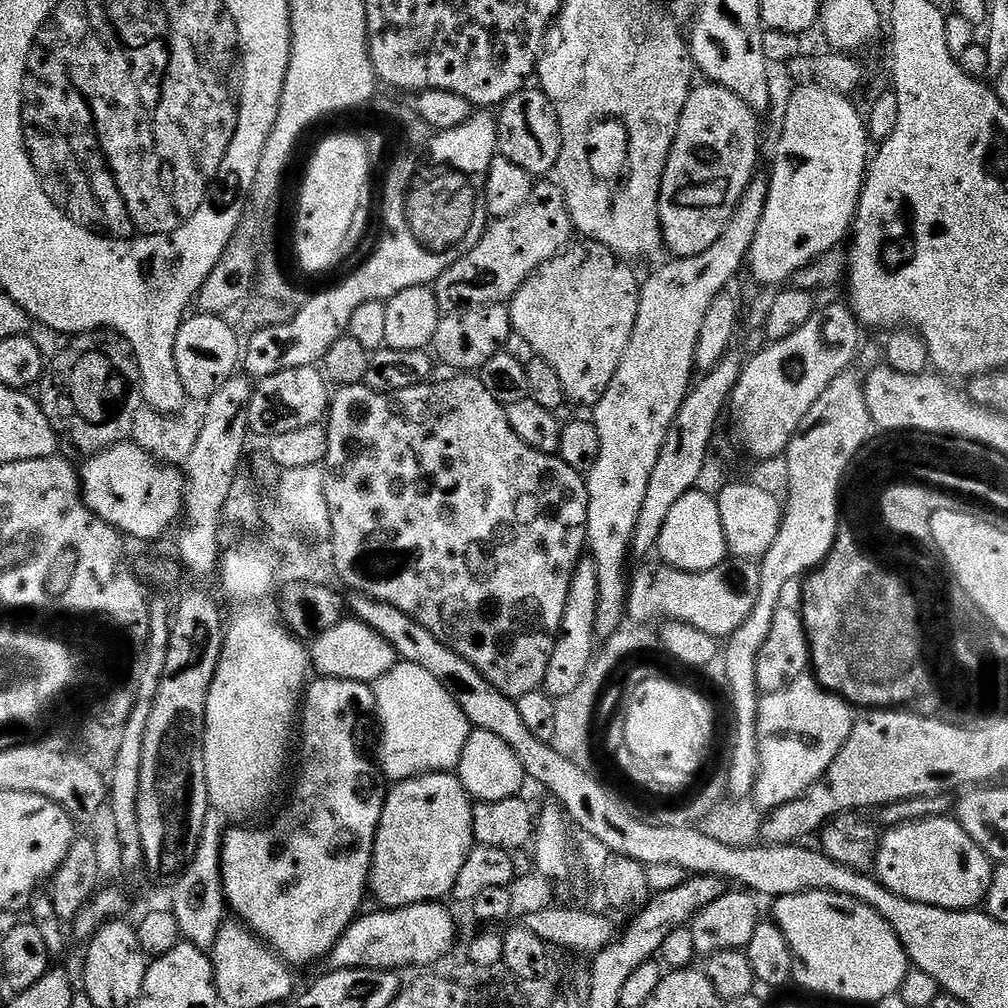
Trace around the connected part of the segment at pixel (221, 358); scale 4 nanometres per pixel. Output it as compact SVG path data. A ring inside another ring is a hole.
M189 315L180 325L176 339L176 361L189 397L196 399L197 396L207 401L241 371L242 340L240 344L239 334L227 324L224 316L195 315Z

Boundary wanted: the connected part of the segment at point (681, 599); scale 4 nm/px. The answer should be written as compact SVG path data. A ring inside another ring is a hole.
M733 559L705 572L683 572L657 563L657 568L644 568L631 577L628 585L629 621L648 624L651 620L688 624L708 636L727 638L750 618L758 602L760 565L751 560Z

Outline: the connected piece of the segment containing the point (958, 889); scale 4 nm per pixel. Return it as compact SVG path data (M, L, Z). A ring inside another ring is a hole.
M947 815L934 816L926 820L913 820L903 826L892 826L883 833L880 850L876 855L876 867L874 869L875 875L885 884L890 891L898 894L907 900L913 900L919 904L929 904L930 906L938 906L946 910L954 910L955 912L967 912L969 910L976 910L981 907L988 899L988 891L992 888L992 874L994 871L993 861L986 855L983 850L975 844L970 838L970 834L966 834L966 830L962 830L962 826L955 818L949 818Z

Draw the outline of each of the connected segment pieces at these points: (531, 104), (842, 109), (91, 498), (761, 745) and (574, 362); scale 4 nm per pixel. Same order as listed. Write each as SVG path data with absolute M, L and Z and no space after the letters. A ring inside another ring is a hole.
M525 86L498 108L498 152L514 166L522 166L533 178L544 178L560 161L560 123L547 94L536 86Z
M804 82L800 88L788 100L788 109L784 112L784 129L780 132L780 141L776 144L776 161L772 164L770 179L768 181L768 201L766 202L766 214L762 214L762 226L758 226L758 234L754 234L752 249L748 252L746 261L747 267L752 267L752 276L760 286L784 286L791 281L792 276L798 270L802 270L814 258L826 254L831 248L837 247L841 243L840 239L847 237L853 231L856 210L860 207L860 196L864 193L866 183L866 173L870 167L870 152L868 156L868 126L862 112L859 112L851 104L849 97L843 92L836 92L832 88L815 82Z
M125 442L115 444L99 456L93 456L87 461L88 464L82 468L82 487L84 499L87 500L89 508L98 513L103 520L110 522L125 537L136 540L156 540L164 536L172 528L172 523L182 516L185 511L186 499L186 476L180 473L176 466L169 466L161 462L144 448L140 448L136 442Z
M808 673L795 680L778 693L764 694L759 704L759 718L756 720L758 778L754 786L755 807L762 812L776 810L782 805L798 799L809 791L824 776L849 740L855 724L851 705L826 691L815 677Z
M580 242L575 246L569 247L567 250L554 257L553 260L548 260L542 265L535 274L530 277L527 282L517 290L516 295L510 301L510 311L512 314L512 330L513 333L526 338L529 349L539 359L544 360L558 374L558 378L562 378L562 386L564 387L565 397L569 401L572 400L576 404L588 404L594 406L606 394L606 390L610 386L610 382L614 378L614 374L618 370L618 366L624 361L624 355L628 349L628 344L632 341L632 331L636 325L638 318L638 302L640 301L640 286L641 281L636 280L636 276L627 268L625 261L617 256L615 252L611 252L606 246L595 242Z

